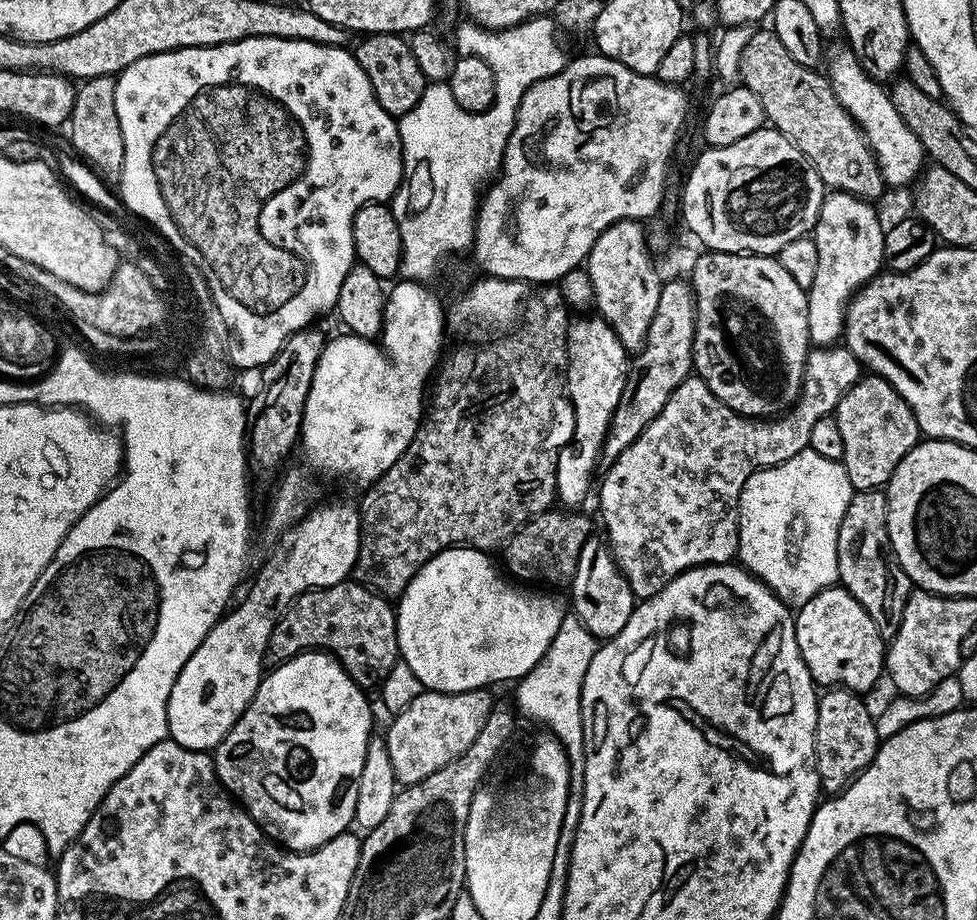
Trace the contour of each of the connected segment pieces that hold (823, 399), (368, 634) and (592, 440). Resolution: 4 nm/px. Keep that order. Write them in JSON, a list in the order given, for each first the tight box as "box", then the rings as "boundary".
[{"box":[599,346,862,601],"boundary":[[[816,346],[804,363],[804,387],[787,412],[775,418],[739,416],[726,406],[693,374],[670,394],[670,402],[662,406],[662,414],[642,430],[642,434],[613,464],[607,465],[604,481],[599,481],[600,512],[608,531],[606,543],[618,570],[626,578],[637,601],[648,600],[679,573],[706,564],[726,564],[737,555],[740,533],[740,495],[746,478],[760,468],[781,464],[786,458],[805,451],[810,442],[814,422],[833,415],[838,402],[858,383],[862,365],[847,346]]]},{"box":[266,582,400,690],"boundary":[[[345,582],[342,584],[335,584],[329,588],[314,588],[302,593],[301,596],[297,596],[293,600],[292,605],[288,607],[278,618],[278,622],[274,626],[274,630],[270,634],[268,639],[268,650],[266,653],[267,659],[272,662],[283,662],[294,658],[299,652],[306,652],[309,650],[323,650],[336,657],[336,661],[341,664],[342,667],[348,671],[348,677],[356,684],[360,685],[365,690],[375,689],[377,685],[384,681],[386,674],[390,674],[390,670],[398,663],[398,657],[400,655],[400,643],[396,641],[396,608],[393,607],[385,597],[379,596],[376,592],[372,592],[362,584],[355,582]]]},{"box":[556,314,630,506],"boundary":[[[592,314],[589,320],[576,320],[573,319],[568,325],[568,367],[566,369],[566,400],[572,403],[572,437],[568,440],[568,445],[565,448],[561,447],[556,453],[556,500],[559,503],[564,503],[564,506],[580,506],[580,503],[588,496],[588,491],[593,491],[594,480],[592,484],[592,475],[595,474],[596,468],[598,469],[598,461],[600,458],[600,451],[604,448],[604,439],[608,433],[608,427],[612,421],[614,410],[618,406],[618,402],[622,398],[622,390],[624,384],[628,381],[628,374],[630,371],[630,356],[629,353],[622,346],[622,342],[618,342],[618,336],[614,334],[614,330],[609,326],[604,319],[599,315]]]}]

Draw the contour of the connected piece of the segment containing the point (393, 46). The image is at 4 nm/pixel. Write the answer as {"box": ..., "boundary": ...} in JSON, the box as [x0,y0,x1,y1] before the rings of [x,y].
{"box":[354,32,430,118],"boundary":[[[373,32],[357,40],[360,41],[357,42],[356,48],[354,47],[354,55],[366,78],[370,78],[374,98],[378,98],[378,106],[382,106],[386,114],[397,118],[414,110],[430,81],[418,68],[409,41],[395,32]]]}

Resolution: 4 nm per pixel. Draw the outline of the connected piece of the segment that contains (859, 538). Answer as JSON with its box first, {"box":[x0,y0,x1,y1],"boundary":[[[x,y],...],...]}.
{"box":[838,491,914,638],"boundary":[[[883,491],[856,492],[850,506],[846,506],[846,514],[838,530],[838,570],[839,583],[854,598],[858,598],[862,610],[866,610],[870,618],[874,618],[874,626],[878,626],[881,636],[885,638],[895,636],[898,626],[902,626],[902,610],[906,610],[906,602],[914,591],[914,585],[892,553],[892,543],[888,533],[888,497]]]}

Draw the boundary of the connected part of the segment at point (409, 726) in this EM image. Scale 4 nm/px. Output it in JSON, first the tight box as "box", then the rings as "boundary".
{"box":[384,688,494,786],"boundary":[[[475,688],[469,692],[434,692],[422,690],[410,706],[406,706],[401,712],[395,713],[391,717],[392,725],[384,736],[386,750],[390,754],[390,766],[394,768],[394,774],[401,785],[407,786],[422,782],[422,778],[430,778],[446,762],[454,762],[454,758],[461,756],[470,745],[478,738],[478,730],[486,722],[488,715],[492,713],[494,701],[492,701],[491,691],[488,688]]]}

